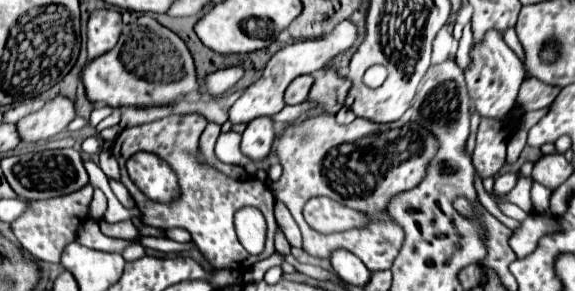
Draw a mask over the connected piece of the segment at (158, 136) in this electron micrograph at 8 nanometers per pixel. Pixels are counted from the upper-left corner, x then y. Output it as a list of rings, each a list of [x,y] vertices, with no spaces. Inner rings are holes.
[[[198,113],[171,114],[167,118],[161,118],[161,120],[143,124],[143,126],[125,128],[119,134],[119,138],[113,142],[113,156],[117,158],[119,168],[121,168],[121,182],[125,184],[125,188],[129,190],[129,194],[133,196],[133,200],[141,212],[141,224],[153,226],[153,228],[163,228],[163,230],[185,228],[191,232],[193,242],[205,254],[205,258],[213,264],[213,268],[231,268],[231,270],[243,272],[243,270],[249,270],[257,260],[263,260],[275,251],[274,237],[277,230],[274,216],[275,198],[265,182],[227,178],[227,176],[219,174],[217,170],[209,168],[201,158],[197,158],[197,142],[199,143],[199,137],[207,123],[205,117]],[[139,150],[155,152],[157,156],[167,160],[171,164],[171,168],[177,172],[179,186],[181,186],[181,196],[177,202],[157,204],[157,202],[149,200],[147,196],[143,196],[137,190],[137,186],[129,180],[129,176],[125,172],[125,160]],[[245,206],[253,206],[253,208],[261,210],[267,220],[267,242],[265,242],[265,250],[259,256],[251,256],[241,246],[235,226],[233,226],[235,212]]]

